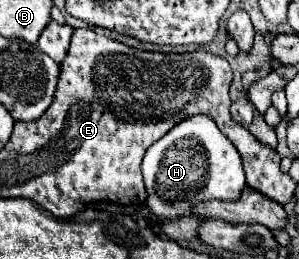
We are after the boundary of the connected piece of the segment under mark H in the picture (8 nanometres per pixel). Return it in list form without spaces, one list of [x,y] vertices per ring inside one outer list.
[[[193,116],[177,124],[173,132],[165,134],[155,144],[151,144],[143,156],[141,172],[143,172],[143,182],[147,190],[147,206],[157,218],[163,218],[163,220],[193,216],[193,208],[205,200],[223,200],[223,202],[239,200],[245,188],[245,172],[241,168],[241,158],[237,148],[221,134],[221,130],[207,116]]]

